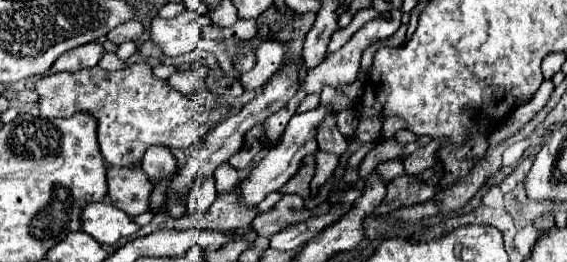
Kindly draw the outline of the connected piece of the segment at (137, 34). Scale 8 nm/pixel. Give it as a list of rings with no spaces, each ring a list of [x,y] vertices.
[[[131,20],[131,22],[127,22],[127,24],[121,24],[121,26],[113,28],[113,30],[107,34],[107,38],[109,38],[113,44],[123,44],[123,42],[129,42],[129,40],[137,42],[137,40],[141,38],[141,34],[143,34],[143,24],[137,22],[137,20]]]

